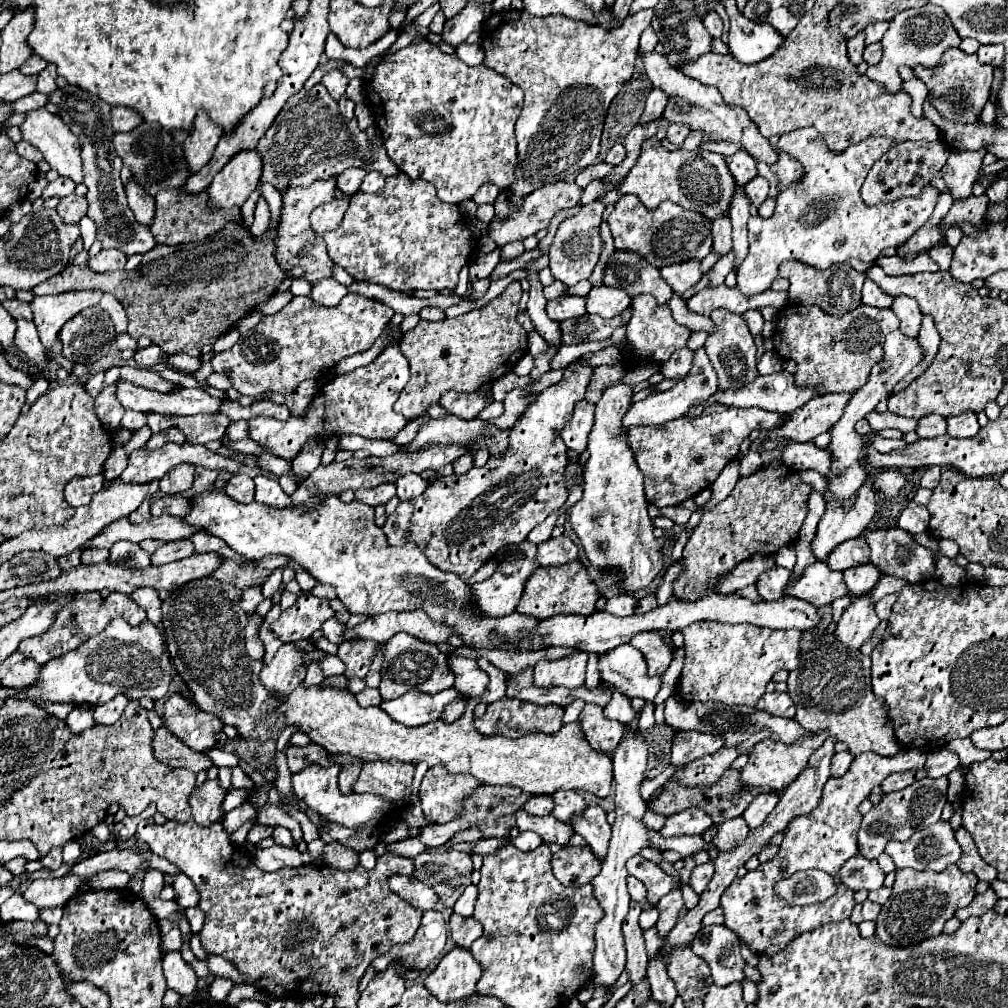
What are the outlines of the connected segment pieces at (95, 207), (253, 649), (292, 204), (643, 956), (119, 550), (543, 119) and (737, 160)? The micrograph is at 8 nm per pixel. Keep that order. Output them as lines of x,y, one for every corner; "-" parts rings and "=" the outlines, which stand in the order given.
71,84
51,92
49,102
57,106
59,118
73,130
73,134
81,142
83,184
87,186
85,198
89,202
87,216
93,218
97,224
97,240
101,242
103,250
117,248
117,250
125,252
127,256
145,254
147,250
151,250
155,246
155,240
153,240
149,228
135,222
133,212
127,206
125,188
123,188
121,178
119,178
123,164
111,146
111,138
113,138
113,128
109,122
111,106
107,102
103,102
99,96
89,94
89,92
85,92
77,86
71,86
=
257,612
249,614
249,622
247,622
247,628
245,628
245,648
247,648
247,654
253,660
261,660
265,656
265,646
259,638
261,622
263,622
263,616
259,616
=
337,176
329,180
313,182
311,186
305,188
291,188
283,194
283,212
281,212
281,226
277,238
277,260
287,276
291,278
305,276
311,284
331,276
333,262
327,256
325,242
321,238
315,238
315,232
309,226
309,216
317,206
321,206
321,202
329,202
331,198
335,198
335,190
337,190
=
631,900
629,914
623,920
623,934
625,934
625,946
627,946
625,970
629,972
629,982
633,986
647,980
647,952
645,952
645,942
641,936
639,914
641,914
641,906
635,900
=
115,542
109,550
109,560
111,566
127,566
127,568
137,568
137,570
147,570
151,566
151,556
141,550
137,544
131,542
=
641,10
625,18
619,28
607,30
567,16
531,16
527,12
495,12
483,26
483,64
505,74
525,92
515,134
519,144
517,182
509,188
513,202
539,186
573,180
595,162
603,120
611,100
633,76
639,54
639,36
651,26
653,10
=
735,152
733,156
727,158
727,164
729,164
731,176
737,180
739,186
745,186
749,180
753,180
757,176
755,160
745,152

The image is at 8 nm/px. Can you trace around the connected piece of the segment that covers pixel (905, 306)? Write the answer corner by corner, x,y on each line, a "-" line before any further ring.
897,296
893,300
893,306
891,310
897,314
897,318
901,320
901,326
899,330
909,336
909,338
917,338
919,330
921,330
921,318
923,314
919,312
919,306
915,302
915,298
909,298
909,296

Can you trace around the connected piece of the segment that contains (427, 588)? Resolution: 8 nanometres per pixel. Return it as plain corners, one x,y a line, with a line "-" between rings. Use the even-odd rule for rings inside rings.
205,490
195,494
193,504
193,512
187,514
187,522
191,526
199,526
225,540
229,548
255,562
267,556
287,556
317,582
333,586
337,598
351,614
377,616
385,612
423,610
433,622
447,624
453,634
477,650
507,650
507,646
491,646
491,634
499,634
501,638
519,638
523,630
539,626
539,618
519,612
503,618
481,614
475,608
471,586
465,580
457,574
435,568
415,544
391,546
383,530
375,524
375,510
359,500
343,504
337,496
331,496
323,506
297,512
257,502
241,504
223,492

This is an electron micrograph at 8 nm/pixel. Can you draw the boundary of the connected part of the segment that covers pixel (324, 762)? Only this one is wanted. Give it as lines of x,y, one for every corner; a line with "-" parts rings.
312,742
305,746
291,746
287,750
289,770
291,774
297,774
311,763
326,768
330,764
327,756
328,752
322,746

